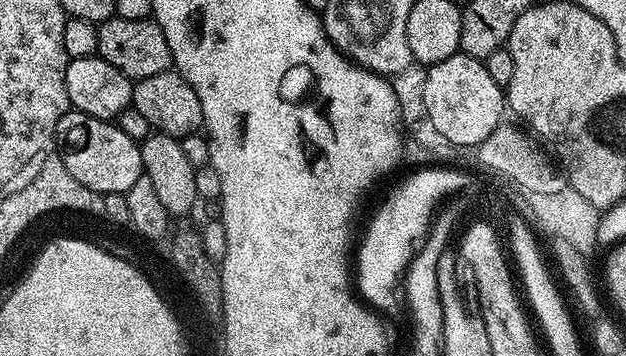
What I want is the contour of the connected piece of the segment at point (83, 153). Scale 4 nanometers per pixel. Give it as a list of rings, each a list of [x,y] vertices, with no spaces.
[[[71,111],[63,115],[56,127],[54,136],[58,144],[58,154],[68,167],[68,175],[76,183],[84,183],[92,191],[100,194],[123,193],[140,179],[142,168],[142,146],[137,141],[128,139],[124,131],[113,120],[93,118],[86,113]]]

